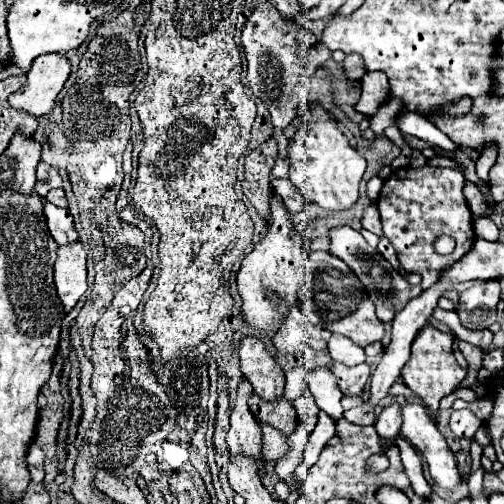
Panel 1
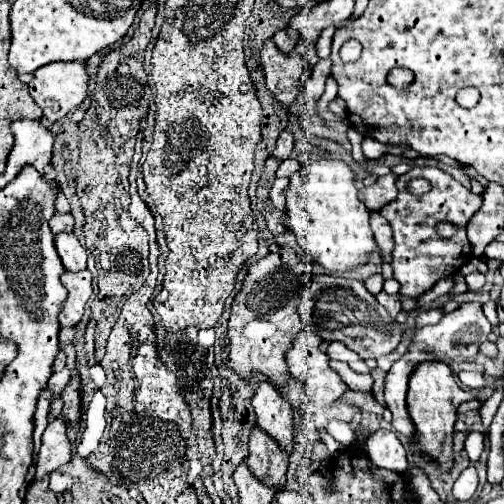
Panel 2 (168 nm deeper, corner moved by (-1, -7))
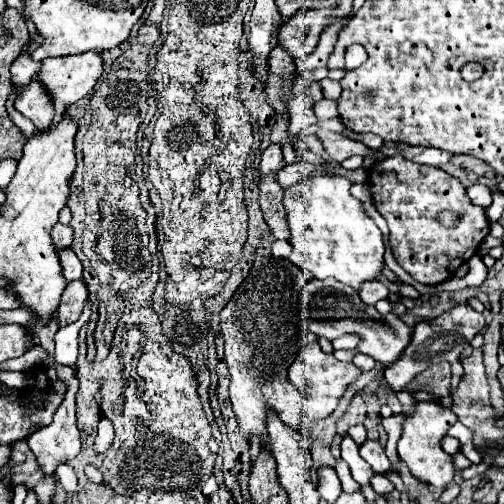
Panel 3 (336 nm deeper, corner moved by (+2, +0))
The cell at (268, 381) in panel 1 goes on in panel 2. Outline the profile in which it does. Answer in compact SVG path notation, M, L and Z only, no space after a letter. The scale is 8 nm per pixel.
M261 381L251 403L257 415L257 425L291 453L295 447L293 411L285 395L269 381Z

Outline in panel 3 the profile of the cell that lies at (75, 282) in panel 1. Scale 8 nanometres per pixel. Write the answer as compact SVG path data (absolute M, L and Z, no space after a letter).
M74 280L66 286L60 306L58 306L58 320L60 326L68 326L72 322L76 322L82 314L84 302L88 300L88 288L82 280Z

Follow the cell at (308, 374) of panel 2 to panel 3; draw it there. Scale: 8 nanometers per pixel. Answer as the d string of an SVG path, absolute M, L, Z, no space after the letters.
M312 342L312 344L306 344L302 348L302 352L298 354L298 358L294 360L294 364L290 366L290 382L294 384L294 388L304 396L304 406L306 406L306 414L312 418L312 420L318 420L318 418L326 418L330 416L340 398L344 396L346 388L360 376L360 368L356 368L352 362L340 362L336 358L330 358L328 354L322 352L322 348L318 346L318 342Z

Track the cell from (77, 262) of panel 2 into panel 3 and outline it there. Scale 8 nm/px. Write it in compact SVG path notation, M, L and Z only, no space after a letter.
M66 248L66 250L58 250L58 256L60 256L60 264L62 264L62 274L68 282L72 280L80 280L82 278L82 264L78 260L78 256Z

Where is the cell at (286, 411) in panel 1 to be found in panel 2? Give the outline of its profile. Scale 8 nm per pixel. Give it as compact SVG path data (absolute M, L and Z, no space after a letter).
M251 427L249 431L249 459L247 459L251 471L263 479L265 485L273 485L275 489L281 489L285 483L287 463L289 455L283 451L265 431L259 431L259 427Z

